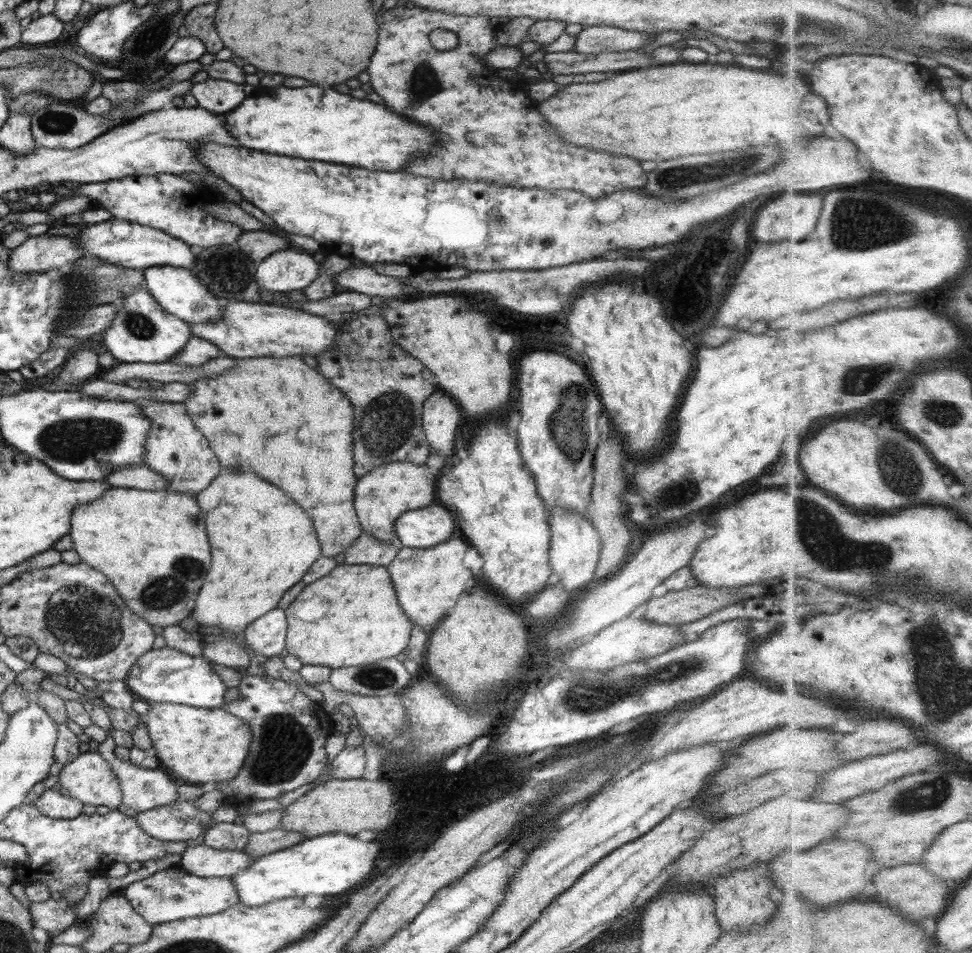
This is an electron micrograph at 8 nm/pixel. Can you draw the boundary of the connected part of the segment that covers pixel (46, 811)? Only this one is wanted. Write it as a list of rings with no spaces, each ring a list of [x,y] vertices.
[[[58,787],[46,789],[34,802],[34,806],[44,816],[56,820],[70,820],[80,816],[84,812],[84,805],[81,800],[72,795],[62,795]]]

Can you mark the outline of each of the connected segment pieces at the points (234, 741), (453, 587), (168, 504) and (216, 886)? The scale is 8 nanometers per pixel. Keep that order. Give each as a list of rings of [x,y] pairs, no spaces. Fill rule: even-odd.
[[[151,703],[146,720],[155,757],[172,776],[188,783],[203,785],[232,780],[242,770],[248,756],[252,731],[237,716],[220,708],[194,708],[186,704]]]
[[[456,533],[446,543],[433,548],[402,547],[393,562],[388,564],[387,570],[402,610],[425,631],[430,632],[430,628],[433,629],[444,616],[448,616],[448,612],[452,612],[456,606],[460,594],[468,589],[466,582],[472,578],[472,572],[462,562],[466,548],[468,544]]]
[[[110,487],[96,500],[87,502],[86,504],[79,504],[73,508],[70,517],[69,535],[73,540],[74,550],[80,556],[82,562],[90,564],[92,568],[96,568],[104,576],[108,576],[108,580],[114,584],[114,588],[118,590],[118,594],[127,603],[128,609],[132,610],[137,616],[140,616],[145,622],[148,622],[148,624],[158,625],[163,628],[165,626],[179,625],[192,612],[194,598],[198,596],[198,590],[204,584],[204,576],[206,576],[206,572],[210,568],[210,546],[208,546],[208,536],[206,536],[206,530],[204,530],[204,514],[202,514],[202,510],[198,506],[198,501],[193,495],[180,494],[168,489],[143,491],[135,488]]]
[[[172,866],[157,871],[148,878],[132,882],[119,893],[123,894],[132,908],[152,925],[220,914],[239,903],[236,887],[230,877],[202,878],[188,874],[180,866]]]

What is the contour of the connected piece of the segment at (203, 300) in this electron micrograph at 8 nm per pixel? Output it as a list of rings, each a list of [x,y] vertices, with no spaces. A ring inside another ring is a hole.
[[[157,266],[143,269],[143,273],[145,274],[144,286],[156,302],[180,320],[188,324],[198,324],[217,321],[221,317],[225,300],[214,296],[190,269],[177,266]]]

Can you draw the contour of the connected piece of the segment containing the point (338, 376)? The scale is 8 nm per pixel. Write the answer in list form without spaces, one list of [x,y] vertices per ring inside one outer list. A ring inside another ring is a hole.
[[[378,313],[343,320],[335,353],[318,356],[318,372],[349,398],[354,411],[353,472],[359,479],[374,467],[402,461],[424,465],[430,454],[423,431],[423,404],[436,390],[435,376],[415,356],[390,344],[389,324]]]

